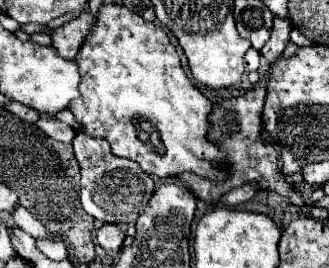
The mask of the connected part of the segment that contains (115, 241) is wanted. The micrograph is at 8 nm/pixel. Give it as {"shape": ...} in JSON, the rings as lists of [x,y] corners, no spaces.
{"shape":[[[103,225],[99,231],[97,231],[97,241],[103,249],[109,249],[109,251],[119,251],[121,249],[121,243],[125,239],[125,233],[119,225]]]}

